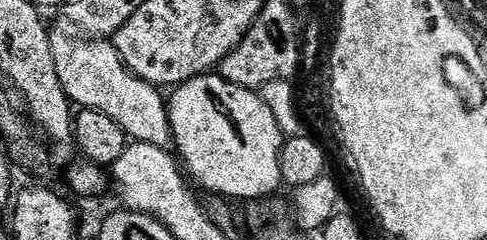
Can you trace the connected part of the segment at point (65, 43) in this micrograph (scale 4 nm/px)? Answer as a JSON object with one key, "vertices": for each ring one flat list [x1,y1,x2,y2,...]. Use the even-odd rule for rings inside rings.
{"vertices":[[71,35,51,36,51,48,53,49,53,61,57,65,57,77,61,77,61,85,65,93,70,97,76,108,89,111,100,111,105,117,113,117,117,125,136,143,148,143,158,147,170,148,173,140,171,138,171,122,167,116,168,100,164,92,145,82,141,77,133,74,123,63,123,58,117,53,114,42,105,39,93,39,90,37,78,37,74,39]]}

